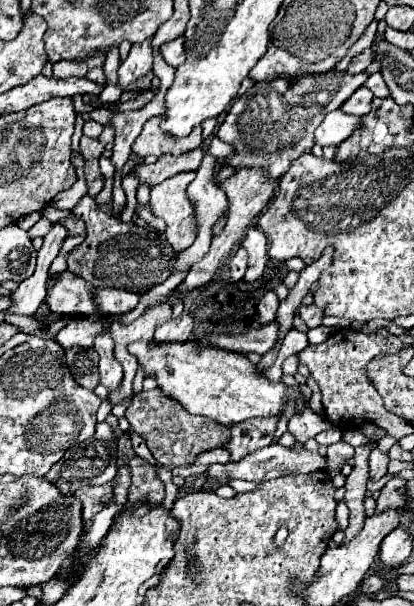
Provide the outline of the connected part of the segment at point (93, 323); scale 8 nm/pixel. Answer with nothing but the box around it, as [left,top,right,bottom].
[56,318,104,350]

